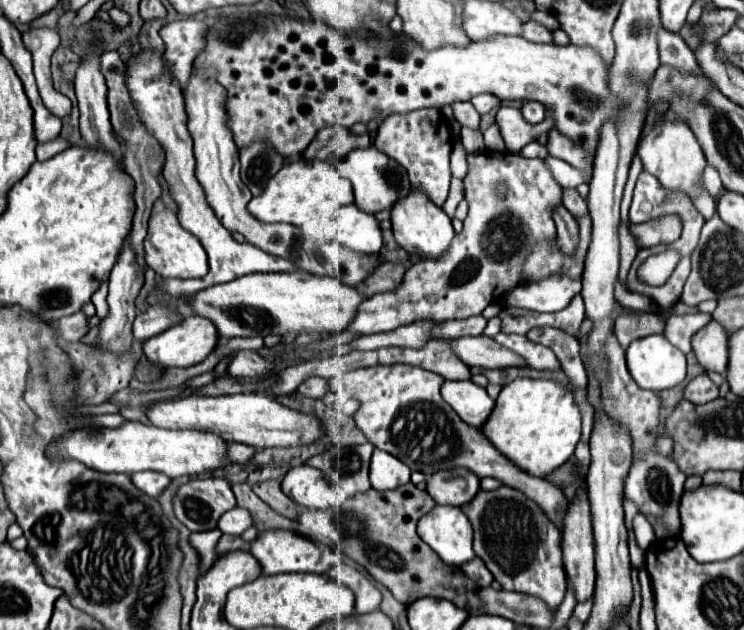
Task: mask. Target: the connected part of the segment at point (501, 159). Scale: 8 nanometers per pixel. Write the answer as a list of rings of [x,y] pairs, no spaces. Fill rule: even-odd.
[[[469,154],[467,160],[469,172],[463,184],[469,214],[461,234],[453,238],[441,258],[421,258],[413,264],[395,290],[367,298],[349,326],[353,332],[375,334],[417,320],[445,322],[477,316],[519,284],[521,262],[537,242],[553,242],[553,206],[561,202],[563,188],[549,174],[545,160],[517,154]],[[503,182],[507,184],[507,198],[497,194],[497,186]]]

